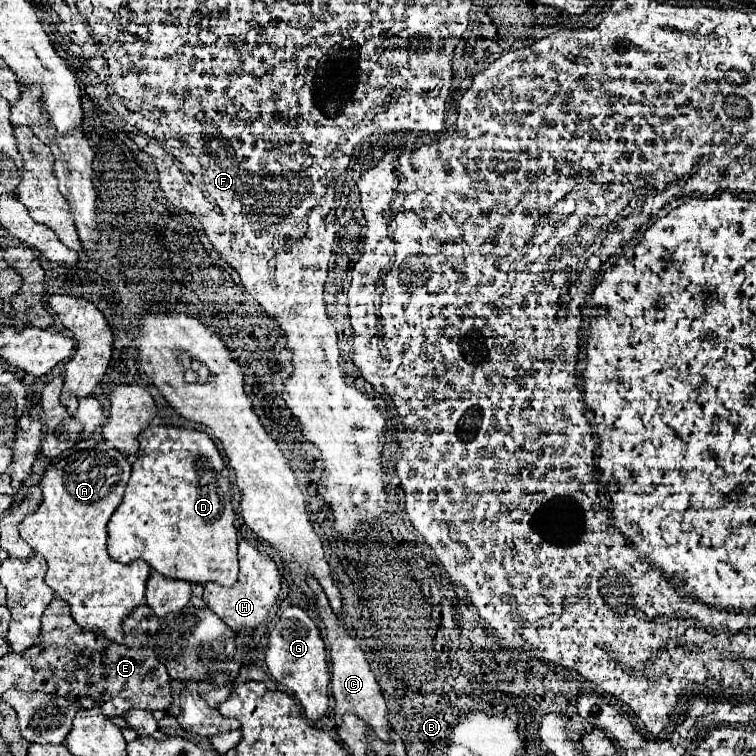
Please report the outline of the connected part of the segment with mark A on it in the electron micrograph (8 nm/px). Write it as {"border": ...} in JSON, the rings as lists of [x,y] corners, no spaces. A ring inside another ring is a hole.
{"border":[[[78,441],[72,445],[68,451],[64,451],[56,463],[52,463],[42,481],[42,503],[38,511],[30,513],[24,517],[20,523],[20,535],[30,547],[40,553],[46,559],[48,571],[46,571],[46,585],[54,589],[54,593],[64,599],[70,605],[74,621],[92,633],[100,633],[112,641],[122,641],[122,621],[124,617],[138,605],[144,603],[144,593],[146,593],[146,579],[150,575],[150,567],[146,561],[136,561],[130,565],[116,563],[110,559],[106,551],[106,525],[120,505],[128,477],[130,477],[130,461],[118,453],[118,449],[104,447],[104,441]]]}

